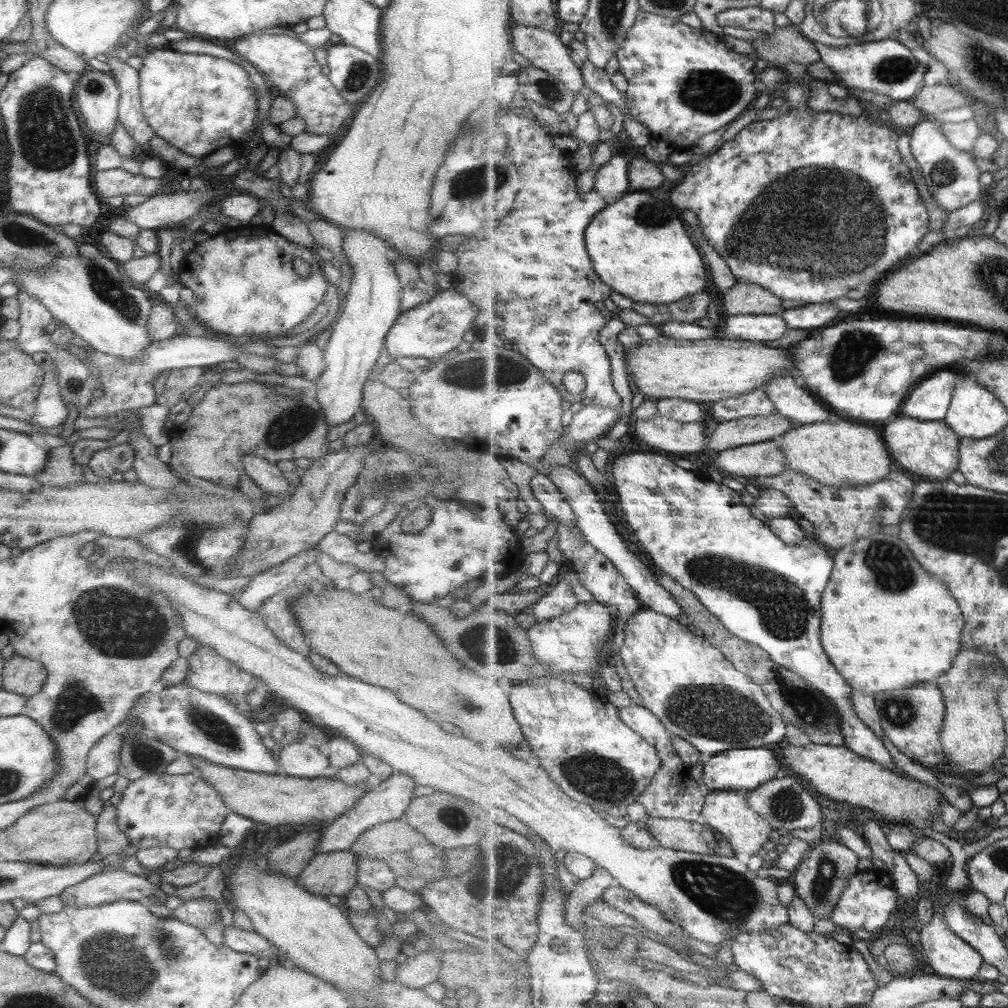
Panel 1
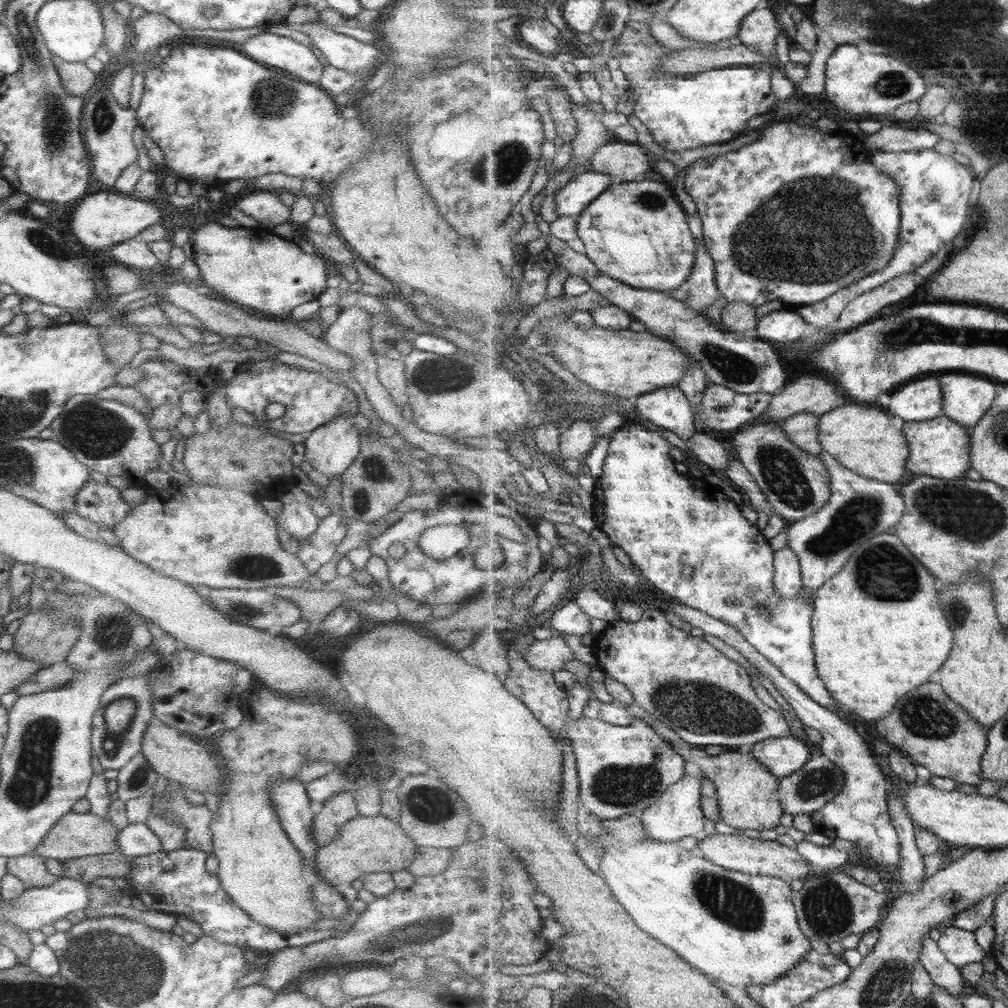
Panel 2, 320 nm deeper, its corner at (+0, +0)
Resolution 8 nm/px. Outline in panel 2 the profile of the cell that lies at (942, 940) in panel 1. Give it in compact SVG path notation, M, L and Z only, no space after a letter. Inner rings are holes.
M948 925L937 944L945 956L959 968L969 963L983 962L987 952L977 944L975 934L969 930Z

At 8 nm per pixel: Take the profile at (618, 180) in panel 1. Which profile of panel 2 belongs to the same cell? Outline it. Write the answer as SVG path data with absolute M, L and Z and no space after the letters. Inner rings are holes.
M587 169L555 195L554 204L559 217L579 218L587 205L595 202L615 183L615 178Z

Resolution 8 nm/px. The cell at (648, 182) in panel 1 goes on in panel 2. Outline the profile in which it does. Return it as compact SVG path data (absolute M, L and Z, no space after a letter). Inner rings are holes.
M613 139L597 150L588 169L609 175L616 182L639 181L649 168L653 157L637 143Z

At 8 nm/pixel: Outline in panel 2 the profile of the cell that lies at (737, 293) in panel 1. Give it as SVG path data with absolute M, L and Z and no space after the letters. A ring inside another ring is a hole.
M745 302L727 303L721 309L721 326L737 336L745 336L753 339L758 336L758 322L756 306Z

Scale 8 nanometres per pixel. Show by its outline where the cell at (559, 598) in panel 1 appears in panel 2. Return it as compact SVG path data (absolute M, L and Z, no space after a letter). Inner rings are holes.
M573 600L553 613L550 624L554 633L580 637L592 632L591 621L591 617Z

